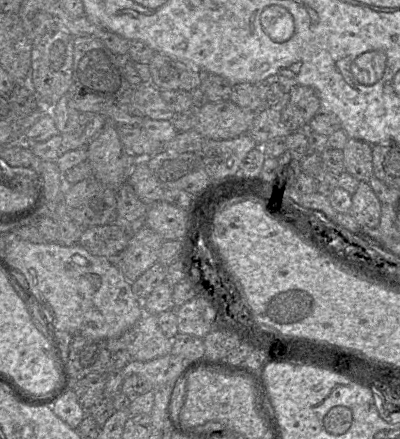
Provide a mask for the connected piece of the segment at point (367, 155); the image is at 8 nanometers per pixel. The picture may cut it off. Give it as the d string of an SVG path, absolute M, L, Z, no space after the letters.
M348 138L342 152L345 171L360 182L368 182L373 176L372 145Z

